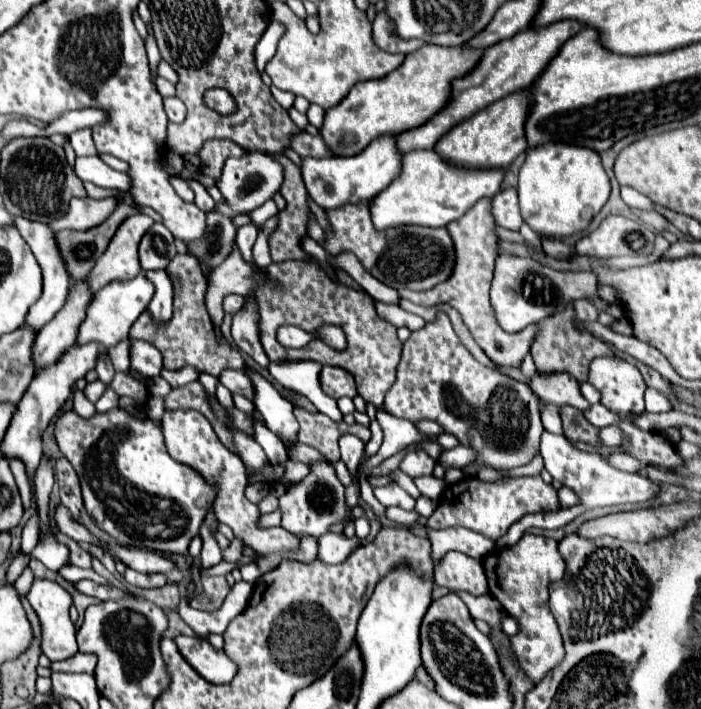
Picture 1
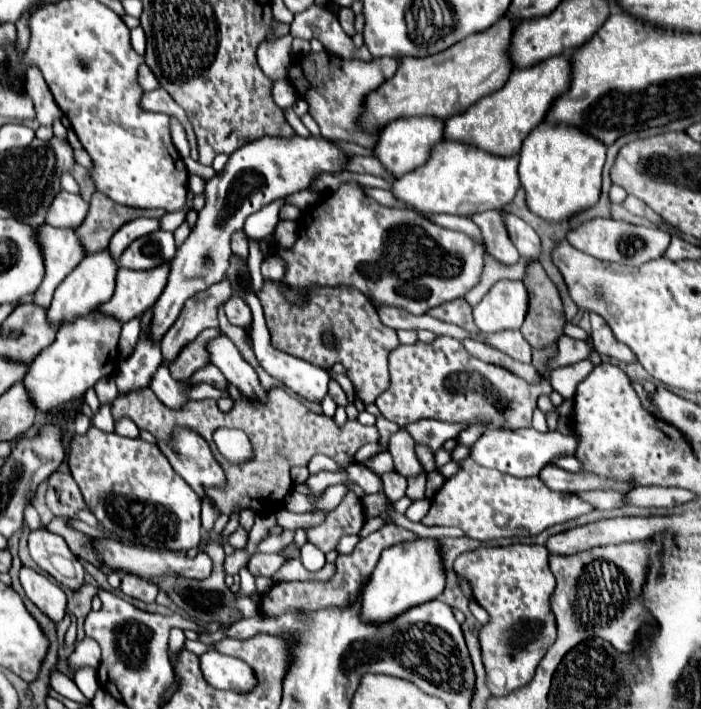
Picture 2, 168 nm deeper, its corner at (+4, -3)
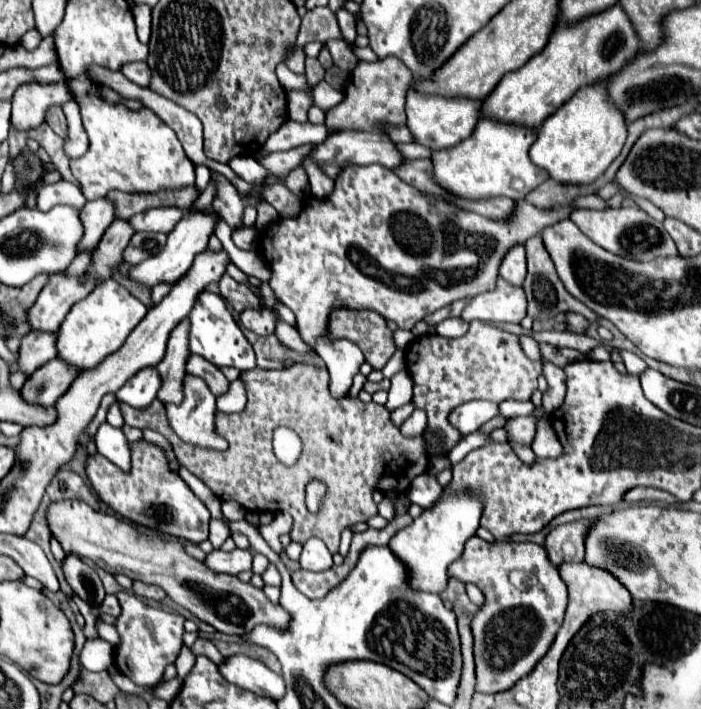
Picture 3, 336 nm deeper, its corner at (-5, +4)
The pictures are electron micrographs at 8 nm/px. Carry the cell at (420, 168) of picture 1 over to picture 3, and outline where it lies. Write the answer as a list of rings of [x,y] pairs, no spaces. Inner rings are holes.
[[[481,120],[467,140],[455,144],[455,148],[445,148],[439,152],[433,152],[433,166],[435,166],[435,182],[443,186],[445,190],[467,198],[467,200],[483,200],[493,196],[507,196],[511,200],[525,198],[533,188],[549,180],[547,172],[543,168],[535,168],[529,160],[529,148],[535,142],[535,130],[523,128],[521,124],[503,124],[497,120]]]

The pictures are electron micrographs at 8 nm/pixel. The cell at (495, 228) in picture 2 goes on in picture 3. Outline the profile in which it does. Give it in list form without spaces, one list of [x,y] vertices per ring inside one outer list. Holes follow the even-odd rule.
[[[523,246],[511,248],[507,252],[507,256],[503,258],[499,272],[501,272],[503,280],[507,280],[509,284],[521,286],[523,280],[525,280],[525,272],[527,272],[527,266],[525,266],[525,248]]]

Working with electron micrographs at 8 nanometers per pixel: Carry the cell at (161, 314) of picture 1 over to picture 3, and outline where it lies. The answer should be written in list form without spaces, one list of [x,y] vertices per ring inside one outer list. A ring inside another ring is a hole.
[[[143,368],[139,370],[129,382],[123,384],[123,388],[119,388],[119,392],[115,394],[119,402],[125,402],[137,410],[147,408],[159,390],[159,374],[155,368]]]

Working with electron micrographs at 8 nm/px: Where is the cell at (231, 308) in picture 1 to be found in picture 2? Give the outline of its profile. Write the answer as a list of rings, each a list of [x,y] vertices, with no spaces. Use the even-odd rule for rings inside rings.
[[[234,295],[230,297],[226,303],[224,303],[224,311],[226,311],[226,317],[232,325],[238,325],[238,327],[248,327],[252,323],[252,315],[250,315],[250,307],[246,307],[246,303]]]

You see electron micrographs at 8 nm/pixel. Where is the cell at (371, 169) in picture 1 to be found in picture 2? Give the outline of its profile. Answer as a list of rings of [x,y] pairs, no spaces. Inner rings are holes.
[[[408,117],[408,119],[398,119],[388,123],[382,131],[378,141],[372,147],[374,157],[382,163],[382,167],[386,167],[386,171],[390,171],[392,177],[402,177],[404,173],[412,171],[414,167],[422,165],[430,153],[430,147],[442,139],[442,131],[444,131],[444,123],[440,119],[428,119],[428,117]]]

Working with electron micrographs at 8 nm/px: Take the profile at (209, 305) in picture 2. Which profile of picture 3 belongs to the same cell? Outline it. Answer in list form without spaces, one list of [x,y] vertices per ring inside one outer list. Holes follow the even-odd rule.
[[[185,318],[169,336],[165,358],[155,366],[161,378],[161,388],[157,392],[159,402],[163,404],[181,404],[183,402],[183,376],[185,362],[189,352],[189,318]]]

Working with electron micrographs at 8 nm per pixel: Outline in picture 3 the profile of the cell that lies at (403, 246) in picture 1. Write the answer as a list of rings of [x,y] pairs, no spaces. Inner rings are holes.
[[[345,166],[337,178],[335,188],[325,198],[307,198],[303,210],[297,218],[275,220],[257,236],[257,252],[267,260],[271,268],[269,286],[277,294],[277,298],[293,310],[297,316],[297,330],[301,340],[311,346],[321,360],[325,362],[331,374],[331,394],[343,396],[351,384],[355,374],[359,372],[365,356],[360,348],[345,338],[329,338],[327,324],[329,314],[335,308],[347,310],[375,310],[385,320],[393,320],[399,328],[411,330],[423,316],[433,314],[435,310],[449,306],[455,300],[471,298],[475,294],[495,290],[499,264],[507,250],[515,244],[527,242],[531,236],[539,234],[543,228],[569,218],[575,208],[605,208],[605,200],[599,196],[579,196],[571,208],[551,208],[551,212],[543,212],[535,208],[525,198],[515,202],[515,212],[503,220],[487,220],[475,212],[467,212],[455,208],[439,198],[431,198],[429,194],[419,192],[411,184],[405,184],[395,172],[383,166]]]

